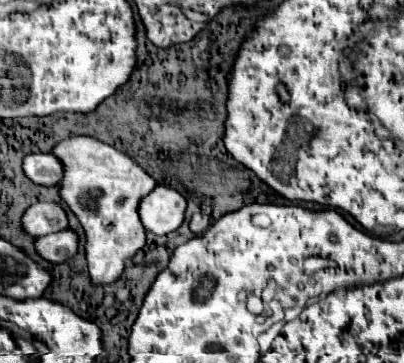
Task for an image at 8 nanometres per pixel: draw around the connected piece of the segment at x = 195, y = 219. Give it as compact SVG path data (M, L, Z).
M193 214L191 216L191 220L189 220L189 230L193 232L193 234L203 234L203 230L209 226L209 216L205 216L205 214Z

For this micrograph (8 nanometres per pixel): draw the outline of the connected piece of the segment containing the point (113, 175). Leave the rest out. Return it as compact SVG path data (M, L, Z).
M71 136L55 144L51 154L65 166L59 198L83 226L89 278L95 286L111 284L119 280L125 260L145 246L145 228L137 216L137 206L157 182L131 156L89 136Z

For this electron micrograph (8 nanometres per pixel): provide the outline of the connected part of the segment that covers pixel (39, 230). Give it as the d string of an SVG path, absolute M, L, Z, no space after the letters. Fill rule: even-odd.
M39 202L25 210L21 216L21 230L33 238L61 232L67 228L67 216L61 204Z

